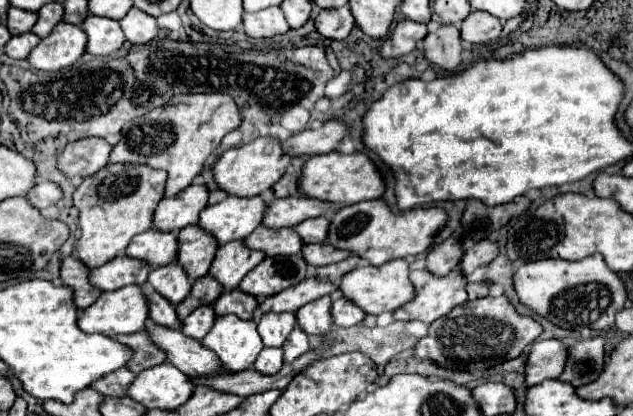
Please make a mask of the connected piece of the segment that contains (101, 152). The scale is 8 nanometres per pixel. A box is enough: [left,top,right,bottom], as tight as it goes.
[58,137,112,175]

